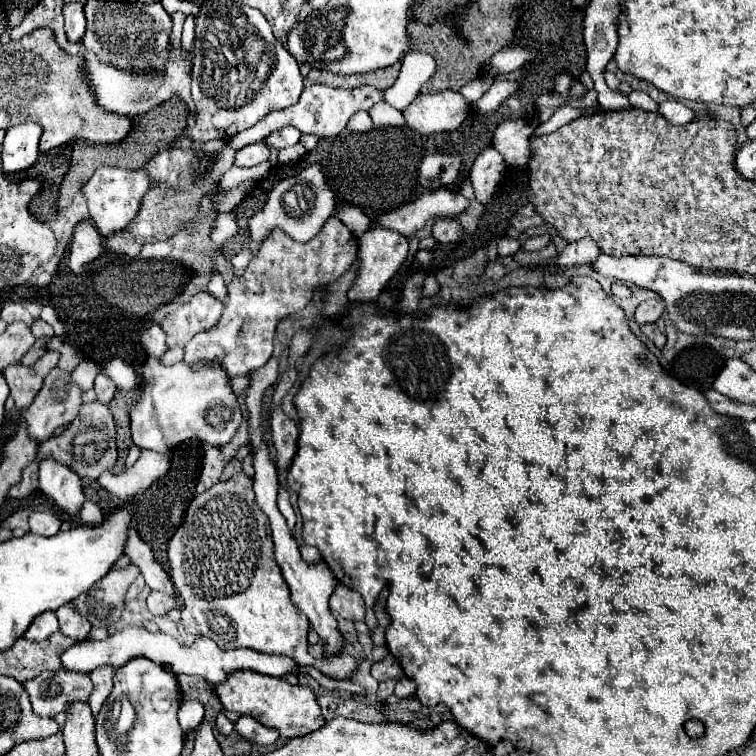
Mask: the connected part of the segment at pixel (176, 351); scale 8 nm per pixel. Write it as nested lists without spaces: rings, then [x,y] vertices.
[[[172,347],[172,349],[168,349],[168,351],[160,357],[160,363],[164,363],[164,365],[174,365],[174,363],[180,363],[182,357],[184,357],[184,349],[182,349],[182,347]]]

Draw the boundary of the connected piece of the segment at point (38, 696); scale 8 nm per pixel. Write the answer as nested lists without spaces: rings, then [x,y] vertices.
[[[42,671],[36,679],[24,683],[26,693],[30,695],[32,711],[40,717],[54,717],[60,711],[66,711],[74,699],[88,701],[92,691],[90,675],[78,671]]]

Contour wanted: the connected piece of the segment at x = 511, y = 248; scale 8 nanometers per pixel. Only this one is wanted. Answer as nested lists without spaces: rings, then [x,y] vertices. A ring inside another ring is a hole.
[[[504,237],[498,243],[498,255],[502,255],[502,257],[504,255],[514,255],[518,249],[520,249],[520,243],[516,239],[510,239],[510,237]]]

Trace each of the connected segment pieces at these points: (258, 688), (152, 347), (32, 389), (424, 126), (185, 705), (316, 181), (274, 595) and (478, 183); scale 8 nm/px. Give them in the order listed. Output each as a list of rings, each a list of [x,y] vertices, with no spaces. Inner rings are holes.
[[[238,671],[230,675],[226,683],[214,685],[214,689],[226,711],[234,711],[238,715],[250,715],[258,723],[278,729],[280,737],[286,737],[286,739],[308,735],[326,725],[314,691],[306,685],[290,685],[282,677],[268,677],[252,671]]]
[[[152,323],[148,329],[144,329],[140,341],[146,353],[152,357],[160,357],[166,351],[166,333],[158,323]]]
[[[46,351],[34,365],[26,367],[22,363],[14,363],[14,365],[8,365],[2,373],[10,385],[10,395],[14,397],[16,401],[16,409],[24,409],[28,407],[36,393],[40,391],[42,387],[42,381],[44,377],[56,367],[60,359],[60,353],[58,351]]]
[[[440,91],[440,93],[420,93],[404,111],[406,125],[418,133],[442,133],[454,131],[468,115],[468,103],[462,93]]]
[[[182,701],[180,709],[178,709],[178,723],[188,733],[188,731],[196,729],[202,723],[202,715],[204,715],[202,703],[198,703],[198,701]]]
[[[310,165],[300,175],[280,181],[268,195],[266,205],[250,219],[250,249],[252,253],[256,253],[260,249],[260,243],[264,243],[264,239],[268,239],[268,235],[274,229],[282,229],[292,239],[306,243],[322,229],[332,211],[334,211],[334,193],[326,183],[320,165]]]
[[[244,473],[234,475],[230,481],[216,483],[212,489],[194,497],[184,523],[176,529],[168,543],[170,579],[182,599],[182,625],[186,633],[196,637],[210,637],[220,649],[230,651],[248,647],[252,651],[270,655],[288,655],[300,665],[314,665],[308,653],[308,617],[290,603],[290,591],[274,561],[274,545],[270,537],[268,517],[254,501],[252,479]]]
[[[486,147],[474,161],[472,169],[470,169],[470,181],[472,187],[476,191],[476,199],[486,205],[492,195],[496,193],[496,189],[500,187],[502,179],[504,179],[504,157],[494,151],[492,147]]]

